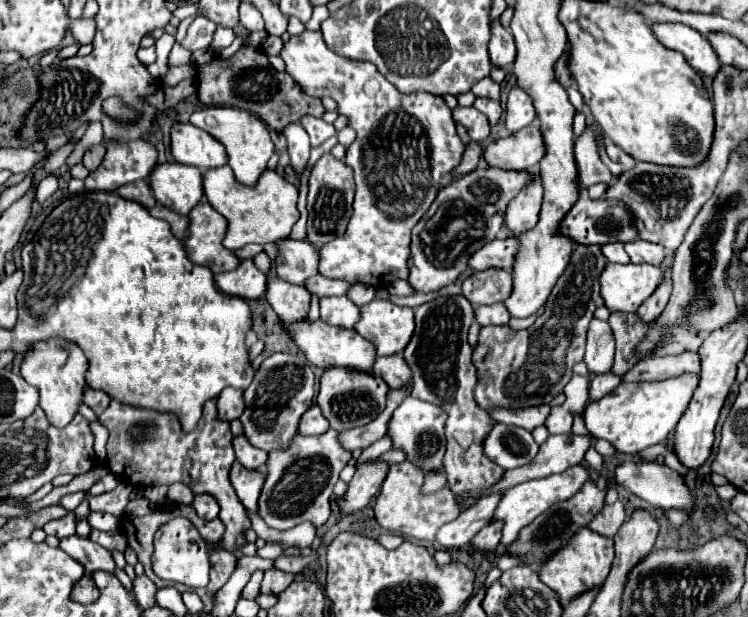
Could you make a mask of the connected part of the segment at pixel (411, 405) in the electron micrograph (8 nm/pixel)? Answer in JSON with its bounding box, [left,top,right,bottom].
[387,396,447,472]

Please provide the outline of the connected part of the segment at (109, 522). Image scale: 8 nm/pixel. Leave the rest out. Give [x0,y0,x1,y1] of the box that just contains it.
[87,512,121,530]

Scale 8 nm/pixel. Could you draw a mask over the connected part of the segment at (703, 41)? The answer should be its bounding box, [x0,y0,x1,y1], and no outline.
[651,24,721,78]

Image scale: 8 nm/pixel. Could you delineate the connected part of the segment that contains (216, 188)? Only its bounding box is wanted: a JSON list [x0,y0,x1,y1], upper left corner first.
[203,166,299,250]

